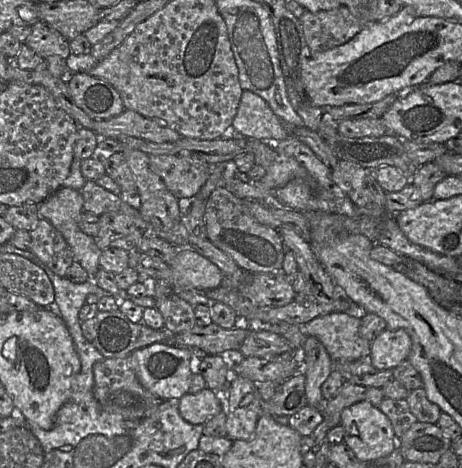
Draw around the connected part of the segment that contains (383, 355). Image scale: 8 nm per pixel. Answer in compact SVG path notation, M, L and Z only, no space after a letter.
M385 328L370 343L369 355L376 369L394 370L408 359L411 349L412 340L405 330Z

